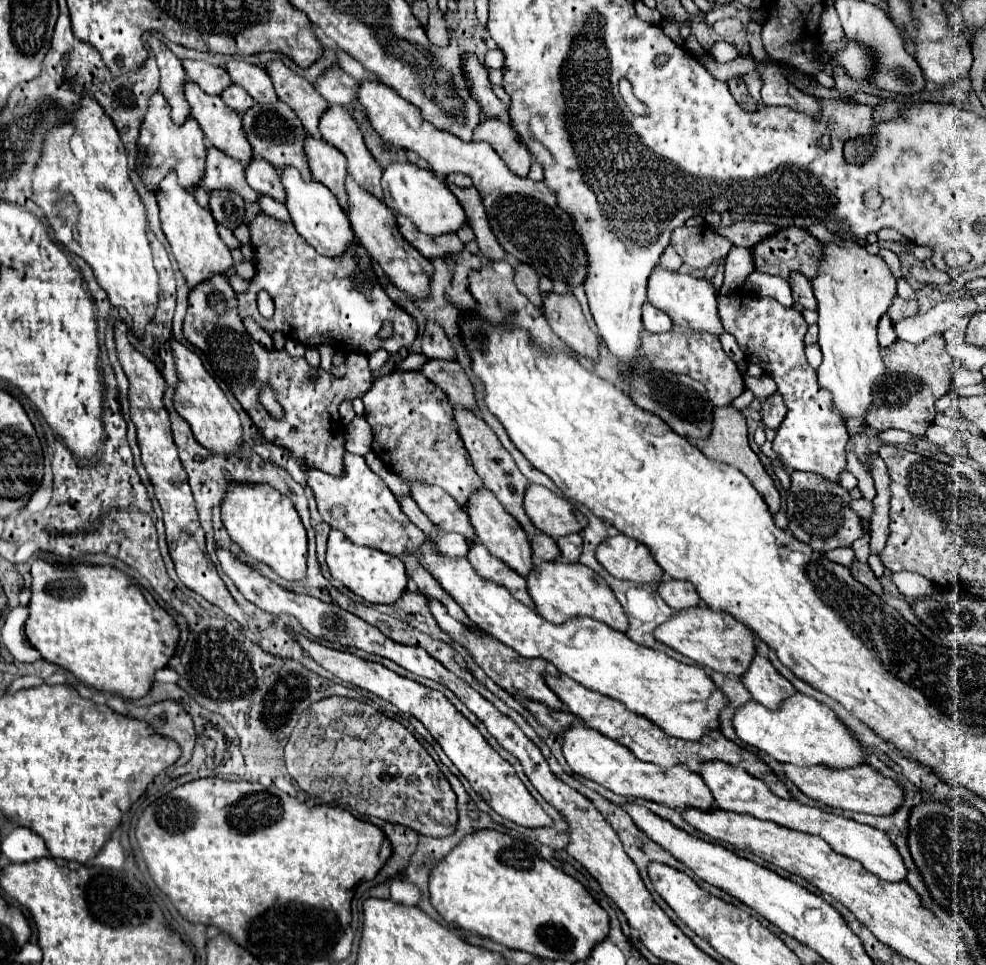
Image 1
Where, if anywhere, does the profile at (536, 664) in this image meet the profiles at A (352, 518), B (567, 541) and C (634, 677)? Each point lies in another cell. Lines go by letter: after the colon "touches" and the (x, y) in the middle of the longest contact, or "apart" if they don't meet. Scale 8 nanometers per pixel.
A: touches (450, 613)
B: apart
C: touches (516, 651)

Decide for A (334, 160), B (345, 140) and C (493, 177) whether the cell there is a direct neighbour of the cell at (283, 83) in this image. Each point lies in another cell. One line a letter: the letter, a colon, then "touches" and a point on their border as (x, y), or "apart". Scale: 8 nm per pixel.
A: touches (312, 135)
B: touches (320, 119)
C: touches (320, 94)

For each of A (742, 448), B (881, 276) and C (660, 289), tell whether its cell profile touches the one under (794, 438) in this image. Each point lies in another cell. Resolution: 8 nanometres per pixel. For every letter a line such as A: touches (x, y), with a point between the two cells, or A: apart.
A: apart
B: touches (829, 398)
C: touches (718, 313)

